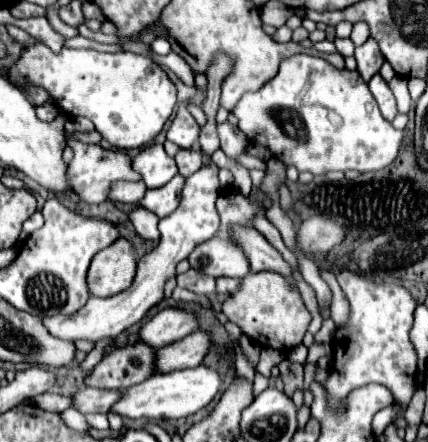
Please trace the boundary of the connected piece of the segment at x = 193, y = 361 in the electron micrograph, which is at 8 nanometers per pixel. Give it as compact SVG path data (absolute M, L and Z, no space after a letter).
M192 332L184 340L168 344L156 350L156 372L172 372L184 368L196 368L202 364L208 352L208 336L204 332Z

